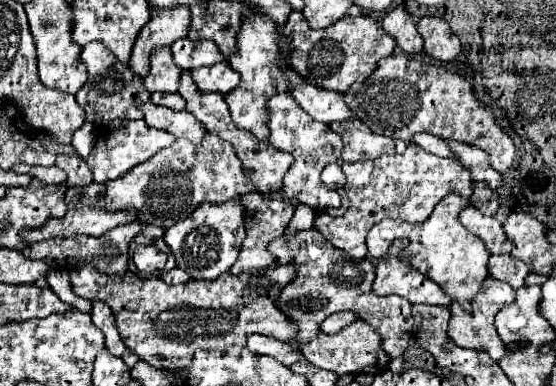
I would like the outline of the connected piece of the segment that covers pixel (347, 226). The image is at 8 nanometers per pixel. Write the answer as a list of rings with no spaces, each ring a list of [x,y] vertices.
[[[408,145],[402,155],[382,155],[370,161],[344,163],[342,171],[346,175],[344,191],[348,195],[348,209],[340,217],[320,215],[316,229],[326,235],[326,239],[346,251],[354,259],[366,257],[366,235],[382,219],[402,219],[408,223],[424,223],[438,201],[446,195],[456,193],[460,197],[470,195],[470,173],[456,159],[442,159],[434,153],[426,153],[418,145]]]

